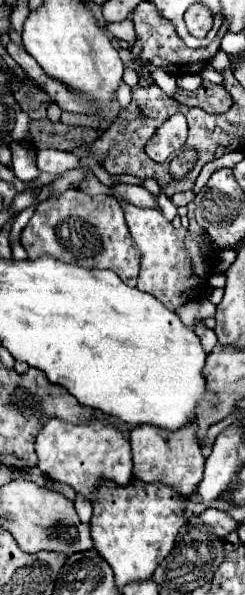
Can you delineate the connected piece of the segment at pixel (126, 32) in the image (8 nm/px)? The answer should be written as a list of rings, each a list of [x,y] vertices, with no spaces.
[[[124,19],[124,21],[120,21],[120,23],[108,23],[108,25],[106,25],[106,31],[110,31],[114,37],[124,39],[124,41],[128,41],[130,45],[134,45],[136,33],[134,33],[134,25],[132,25],[130,19]]]

